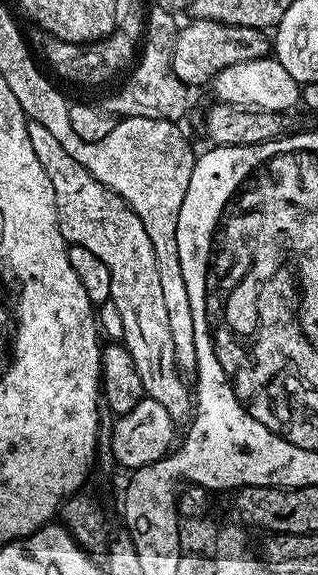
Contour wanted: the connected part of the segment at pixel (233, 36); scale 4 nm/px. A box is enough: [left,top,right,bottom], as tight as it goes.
[171,19,273,86]

